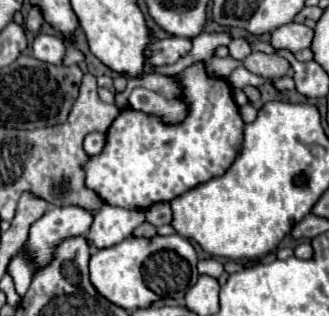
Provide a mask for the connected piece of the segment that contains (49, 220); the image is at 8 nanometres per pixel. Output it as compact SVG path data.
M61 206L45 212L41 220L31 226L27 244L35 248L35 252L47 252L51 244L59 244L69 236L87 234L93 222L93 214L81 206Z

